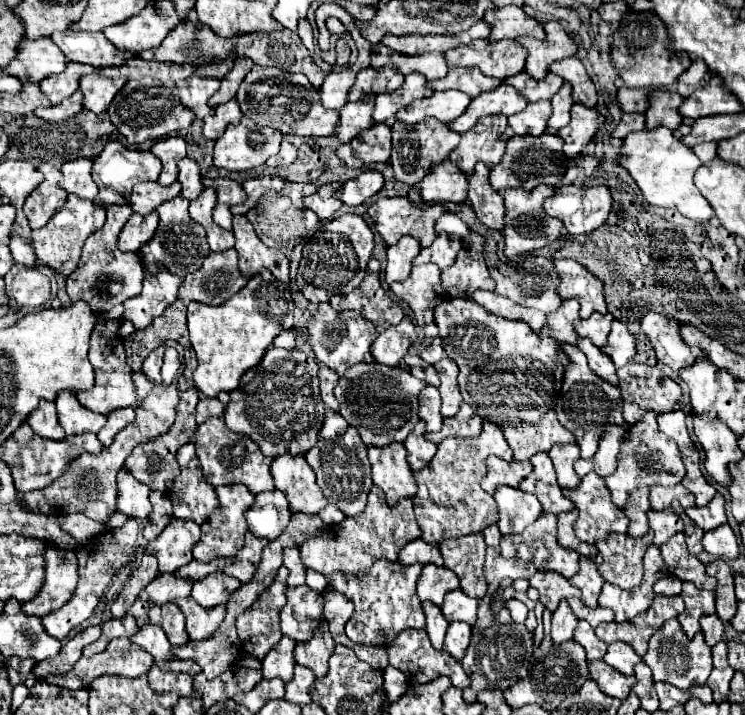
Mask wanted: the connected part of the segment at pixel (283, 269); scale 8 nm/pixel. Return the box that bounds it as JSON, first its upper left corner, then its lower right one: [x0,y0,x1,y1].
[234,215,290,285]

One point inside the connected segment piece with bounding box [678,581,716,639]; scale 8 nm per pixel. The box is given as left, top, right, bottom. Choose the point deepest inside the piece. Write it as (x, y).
(698, 602)

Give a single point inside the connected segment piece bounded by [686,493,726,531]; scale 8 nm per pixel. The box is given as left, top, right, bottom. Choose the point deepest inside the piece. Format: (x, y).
(712, 516)

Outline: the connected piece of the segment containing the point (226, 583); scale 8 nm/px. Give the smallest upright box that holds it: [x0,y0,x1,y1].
[190,573,242,609]

